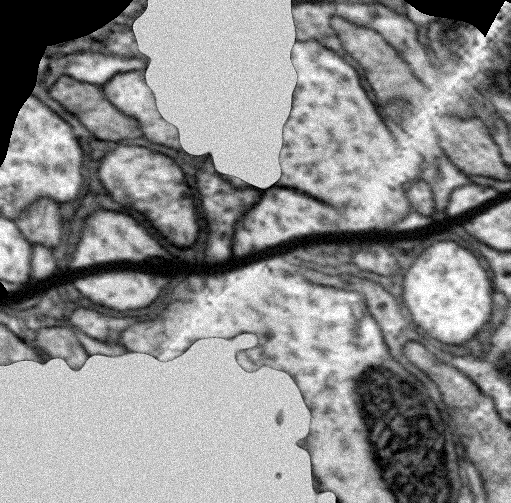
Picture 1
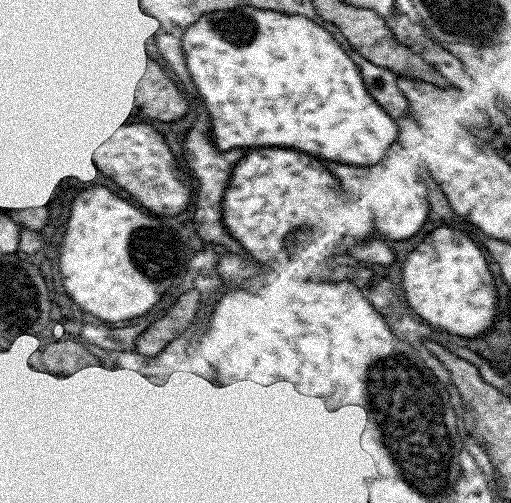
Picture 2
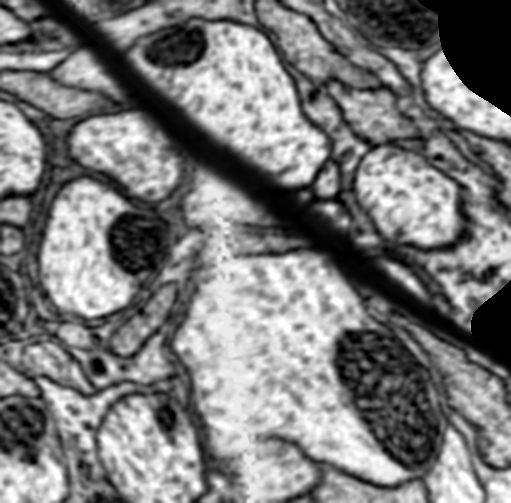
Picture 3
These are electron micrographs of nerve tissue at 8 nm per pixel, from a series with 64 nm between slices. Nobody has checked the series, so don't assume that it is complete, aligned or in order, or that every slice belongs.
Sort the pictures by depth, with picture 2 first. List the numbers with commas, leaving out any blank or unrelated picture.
2, 3, 1

